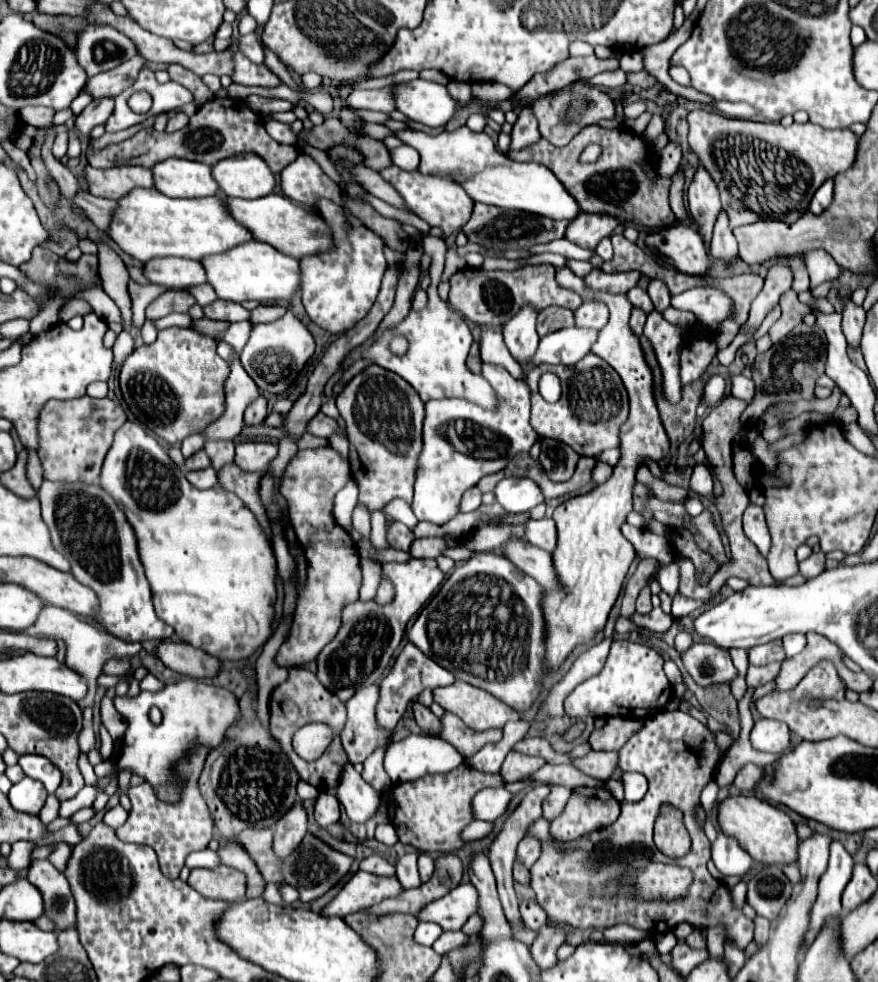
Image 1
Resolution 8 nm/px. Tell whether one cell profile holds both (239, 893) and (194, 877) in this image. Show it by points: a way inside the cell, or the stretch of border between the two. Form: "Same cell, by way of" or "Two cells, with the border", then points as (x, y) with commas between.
Same cell, by way of (219, 879)

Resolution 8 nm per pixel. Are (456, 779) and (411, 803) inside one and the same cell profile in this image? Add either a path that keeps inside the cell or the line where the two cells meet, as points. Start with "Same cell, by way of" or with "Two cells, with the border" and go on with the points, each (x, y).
Same cell, by way of (418, 803)

